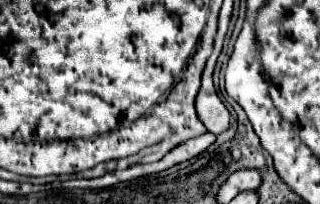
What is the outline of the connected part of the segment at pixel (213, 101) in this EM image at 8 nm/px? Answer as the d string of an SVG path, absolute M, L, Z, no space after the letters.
M211 54L207 58L207 64L205 64L205 70L203 70L203 76L201 76L201 88L199 88L197 98L195 98L197 116L205 124L205 128L213 134L221 134L223 130L229 128L229 110L219 100L219 96L213 88L213 80L211 80L217 56L219 54Z

